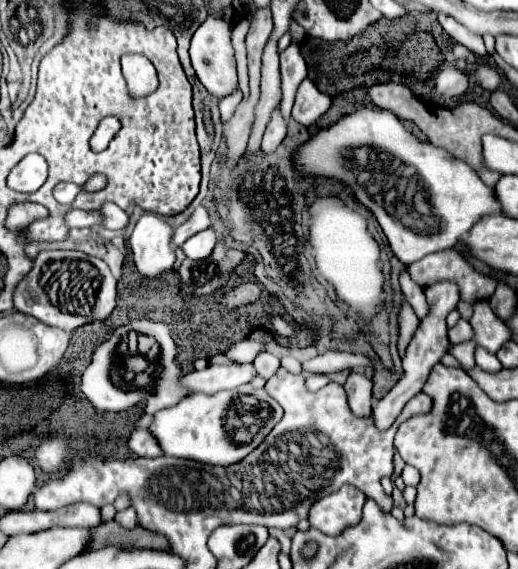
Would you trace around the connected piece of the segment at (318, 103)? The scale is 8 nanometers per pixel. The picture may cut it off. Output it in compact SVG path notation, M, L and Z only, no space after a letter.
M305 78L297 90L295 106L293 106L293 118L303 124L311 126L315 124L327 110L331 108L331 98L317 90L317 86Z

